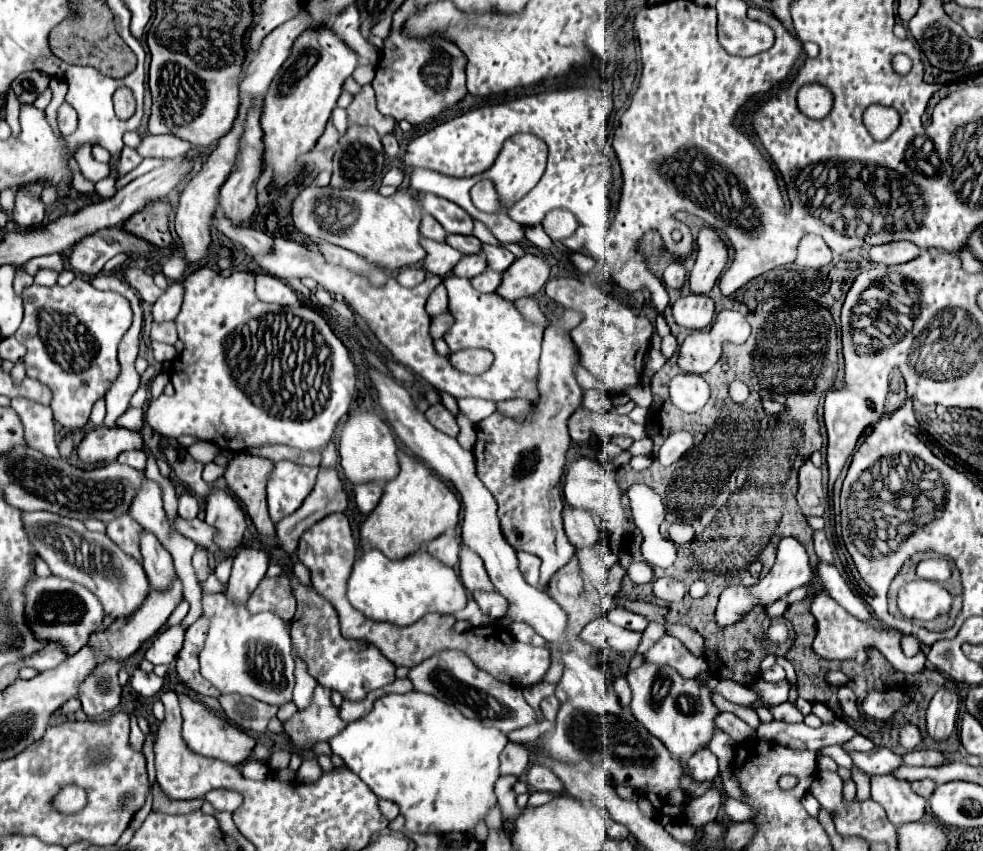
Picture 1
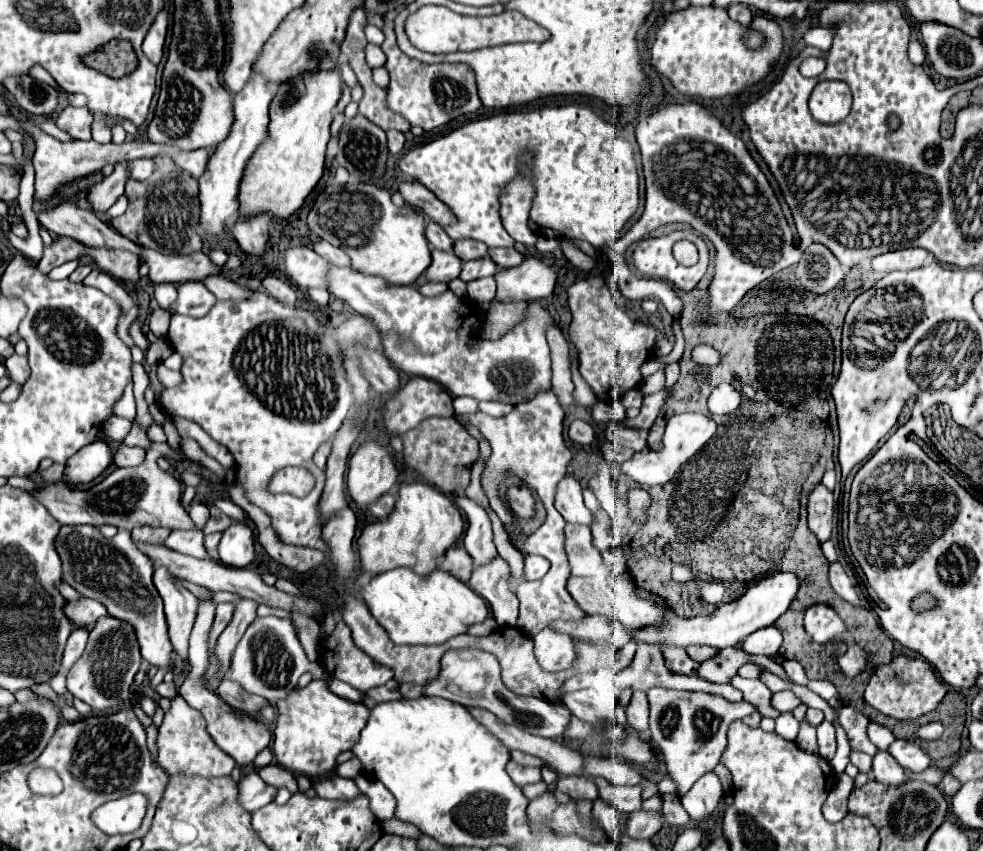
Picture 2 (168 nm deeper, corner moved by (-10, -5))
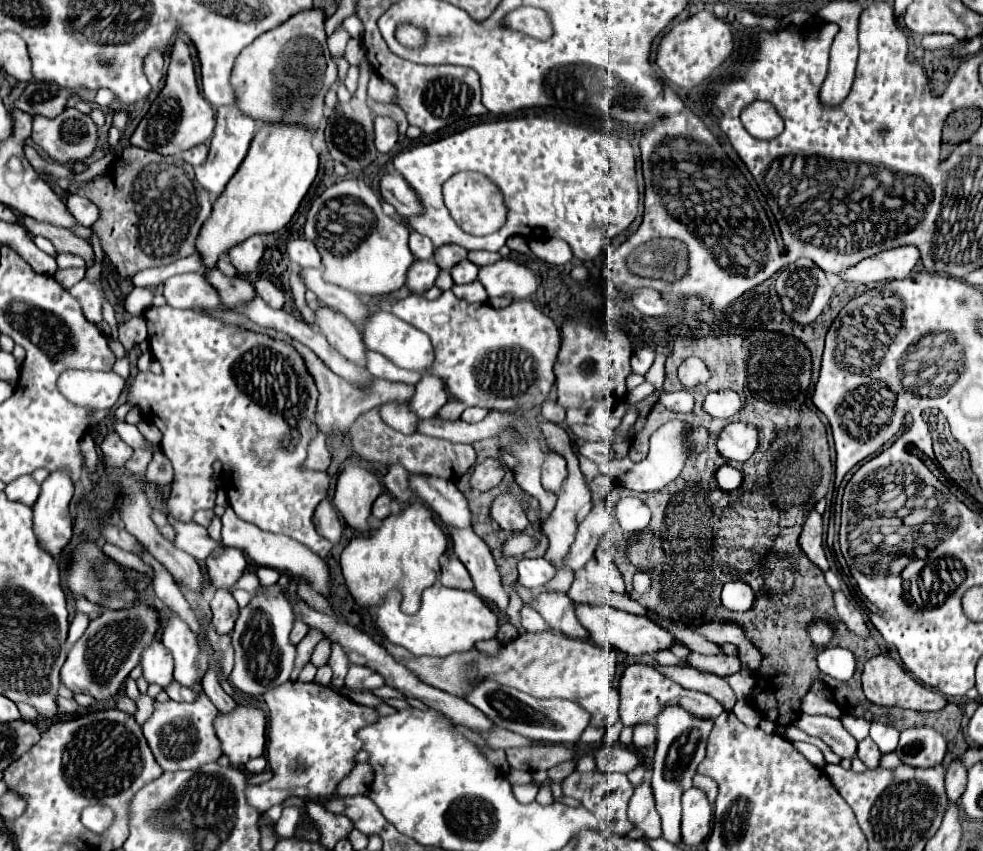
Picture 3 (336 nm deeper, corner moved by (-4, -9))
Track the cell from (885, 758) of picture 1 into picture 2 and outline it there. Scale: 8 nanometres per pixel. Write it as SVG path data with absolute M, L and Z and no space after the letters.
M896 739L890 749L892 757L896 757L896 761L906 767L906 769L912 769L914 773L920 773L924 771L928 765L930 765L930 757L928 753L916 743L916 741L906 741L906 739Z

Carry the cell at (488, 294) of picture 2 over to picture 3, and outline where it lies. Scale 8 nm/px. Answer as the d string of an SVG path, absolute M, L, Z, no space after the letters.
M472 281L468 285L454 285L452 293L460 299L466 299L468 303L486 303L488 301L488 293L478 281Z

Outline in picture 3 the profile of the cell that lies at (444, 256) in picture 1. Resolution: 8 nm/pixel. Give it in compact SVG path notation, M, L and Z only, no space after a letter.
M416 259L408 271L408 289L412 293L424 293L434 287L436 277L440 275L440 267L432 259Z

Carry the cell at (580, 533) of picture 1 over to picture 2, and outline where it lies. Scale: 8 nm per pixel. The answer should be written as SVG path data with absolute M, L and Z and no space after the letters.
M566 475L558 481L554 507L570 523L584 523L584 525L592 523L592 515L588 513L584 501L582 501L582 485L572 475Z

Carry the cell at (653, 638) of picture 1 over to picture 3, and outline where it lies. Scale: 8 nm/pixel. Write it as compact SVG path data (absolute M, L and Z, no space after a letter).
M646 663L626 665L626 669L624 669L624 673L618 681L618 693L620 693L620 719L628 727L634 727L638 723L654 723L656 715L666 705L682 705L694 717L718 717L724 711L722 703L716 701L714 697L710 697L706 693L700 693L700 691L684 689L676 681L662 675L662 671L658 671L656 667L646 665Z

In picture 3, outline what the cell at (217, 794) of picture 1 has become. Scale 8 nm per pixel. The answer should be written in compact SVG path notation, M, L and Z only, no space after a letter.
M286 681L278 689L270 689L264 703L268 705L269 717L266 754L274 777L264 785L266 797L260 797L260 793L248 793L246 789L248 805L266 813L272 805L280 805L290 795L312 801L332 797L338 783L354 767L354 755L362 747L356 731L374 723L378 713L324 685L300 681Z

